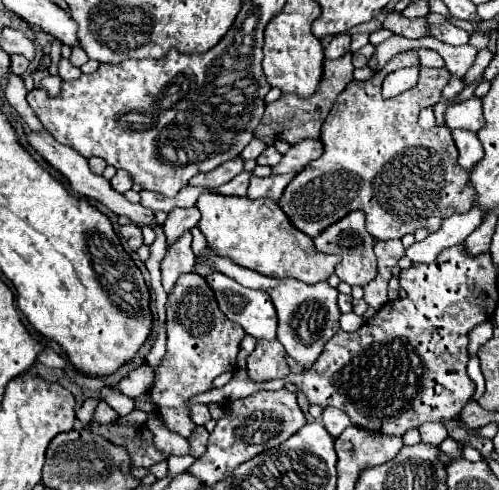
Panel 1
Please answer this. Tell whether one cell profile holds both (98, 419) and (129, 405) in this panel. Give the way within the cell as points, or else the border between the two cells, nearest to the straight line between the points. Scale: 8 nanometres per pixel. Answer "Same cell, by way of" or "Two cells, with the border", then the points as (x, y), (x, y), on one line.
Two cells, with the border (103, 401), (107, 402), (107, 404), (109, 404), (119, 414), (120, 418)

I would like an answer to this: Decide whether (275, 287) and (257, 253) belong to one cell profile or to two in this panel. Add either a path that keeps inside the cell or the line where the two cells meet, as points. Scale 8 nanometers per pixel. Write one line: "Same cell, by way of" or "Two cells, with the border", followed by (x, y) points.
Two cells, with the border (208, 245), (216, 249), (218, 253), (228, 256), (235, 264), (263, 273), (265, 276), (282, 279), (296, 278), (308, 285), (327, 281)

